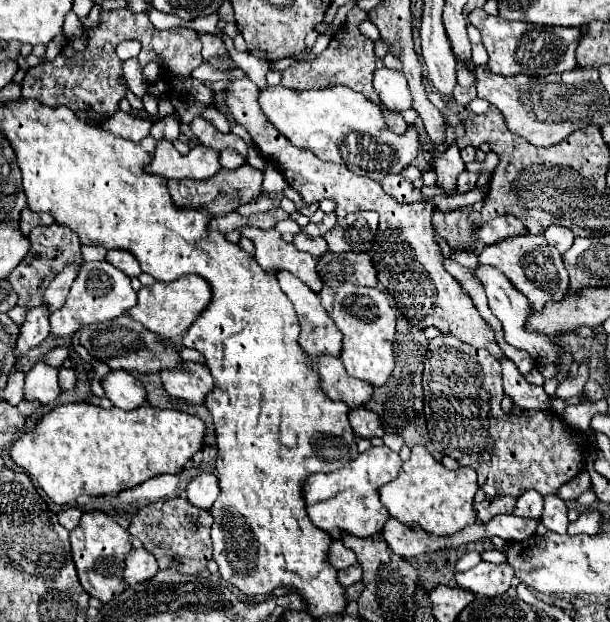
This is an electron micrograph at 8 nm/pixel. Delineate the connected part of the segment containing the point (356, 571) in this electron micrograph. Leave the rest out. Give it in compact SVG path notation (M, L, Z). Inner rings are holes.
M354 563L354 565L350 565L348 569L342 569L342 571L338 573L338 579L340 579L340 583L342 583L344 587L350 587L352 583L360 581L360 579L362 579L362 567L360 567L360 563Z

